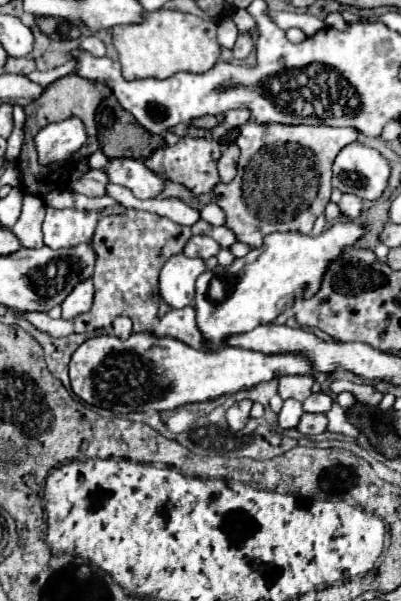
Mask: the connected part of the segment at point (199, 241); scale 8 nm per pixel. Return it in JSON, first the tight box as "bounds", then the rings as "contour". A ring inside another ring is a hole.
{"bounds":[184,235,220,261],"contour":[[[192,235],[188,245],[184,247],[184,253],[188,257],[200,257],[204,261],[218,255],[218,251],[220,251],[220,245],[212,237],[204,237],[204,235]]]}

